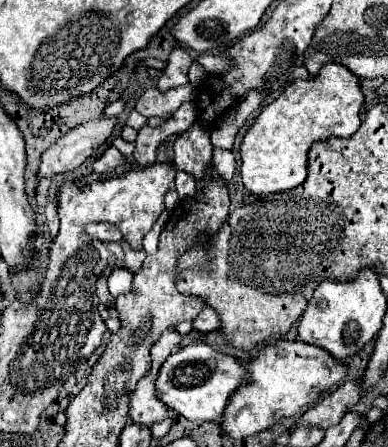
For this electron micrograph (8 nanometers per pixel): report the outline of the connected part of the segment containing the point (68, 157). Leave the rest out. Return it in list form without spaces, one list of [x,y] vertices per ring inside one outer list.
[[[100,115],[94,121],[70,129],[70,133],[60,137],[42,155],[38,175],[52,177],[58,173],[68,173],[78,169],[86,159],[90,159],[98,151],[100,145],[104,145],[110,139],[116,123],[118,123],[116,117]]]

